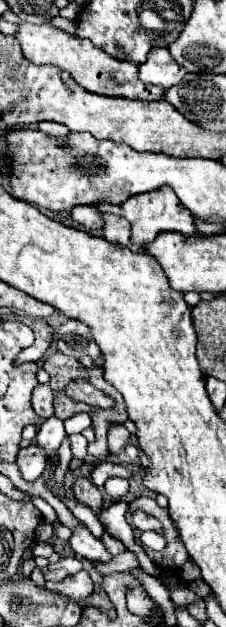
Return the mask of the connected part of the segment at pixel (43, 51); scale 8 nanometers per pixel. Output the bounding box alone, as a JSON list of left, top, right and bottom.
[16,22,164,100]

